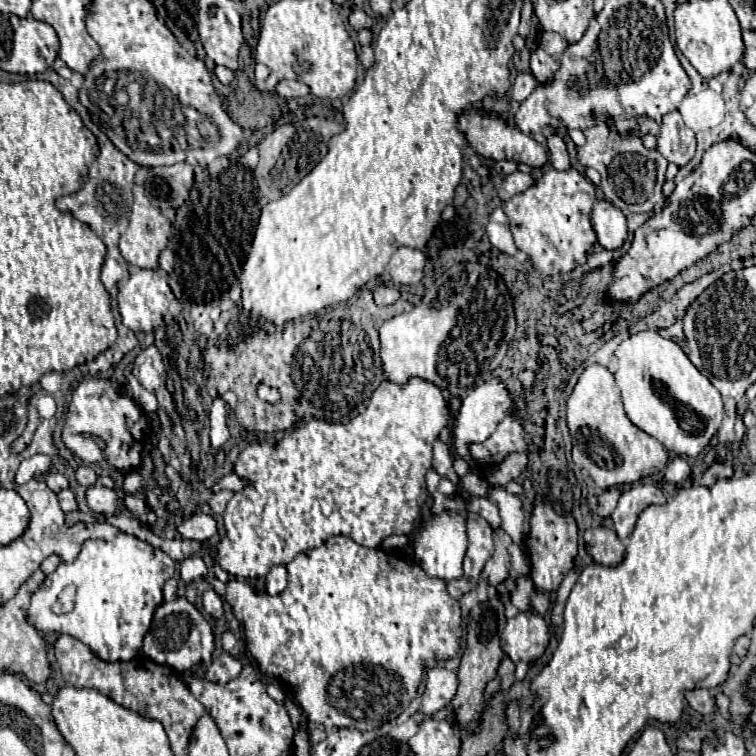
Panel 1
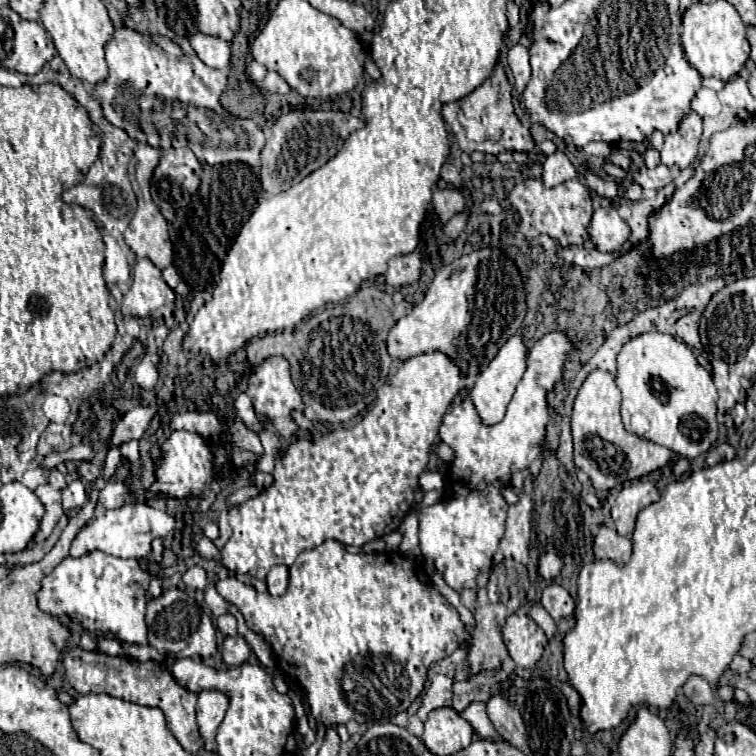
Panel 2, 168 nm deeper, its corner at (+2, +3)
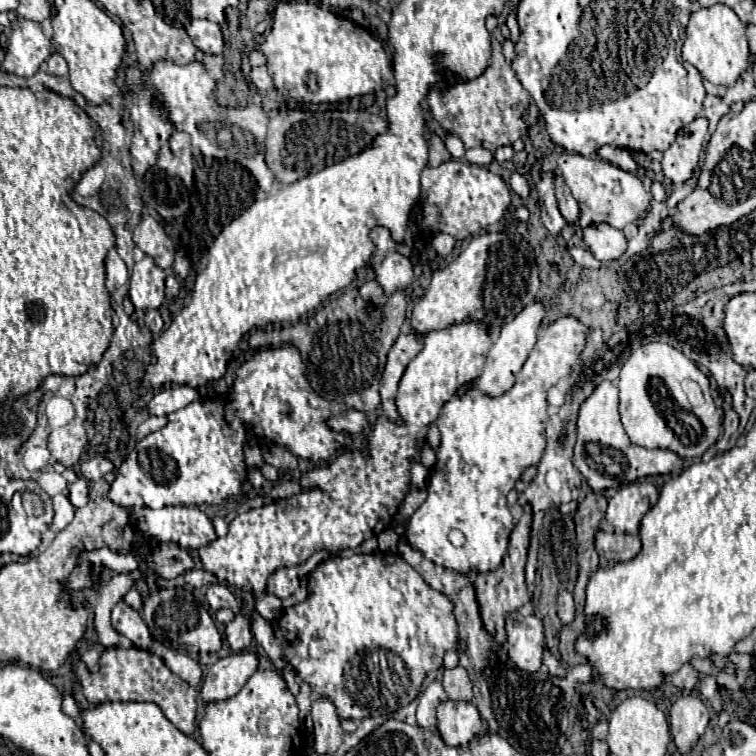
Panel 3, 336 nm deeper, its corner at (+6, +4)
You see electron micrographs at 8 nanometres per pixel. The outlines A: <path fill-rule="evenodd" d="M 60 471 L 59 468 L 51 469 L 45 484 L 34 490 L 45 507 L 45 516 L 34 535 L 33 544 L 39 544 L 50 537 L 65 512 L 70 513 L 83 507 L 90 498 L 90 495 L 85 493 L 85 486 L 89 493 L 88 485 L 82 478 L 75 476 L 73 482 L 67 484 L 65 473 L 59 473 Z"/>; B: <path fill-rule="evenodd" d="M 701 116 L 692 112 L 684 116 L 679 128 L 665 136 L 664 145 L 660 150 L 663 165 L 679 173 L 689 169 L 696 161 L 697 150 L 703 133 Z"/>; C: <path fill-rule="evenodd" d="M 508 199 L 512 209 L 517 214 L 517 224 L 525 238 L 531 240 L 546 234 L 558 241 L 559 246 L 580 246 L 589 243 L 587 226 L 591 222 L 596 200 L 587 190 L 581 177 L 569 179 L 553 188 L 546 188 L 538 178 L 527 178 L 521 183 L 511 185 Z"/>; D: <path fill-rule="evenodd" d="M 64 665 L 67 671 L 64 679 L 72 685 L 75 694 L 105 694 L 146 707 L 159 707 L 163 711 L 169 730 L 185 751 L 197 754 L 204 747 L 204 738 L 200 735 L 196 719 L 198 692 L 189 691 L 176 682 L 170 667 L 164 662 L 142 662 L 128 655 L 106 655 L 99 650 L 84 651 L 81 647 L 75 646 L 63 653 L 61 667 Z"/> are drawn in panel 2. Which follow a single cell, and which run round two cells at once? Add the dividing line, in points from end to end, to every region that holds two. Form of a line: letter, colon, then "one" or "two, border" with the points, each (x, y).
A: two, border (68, 484), (61, 491), (61, 505), (64, 512)
B: one
C: one
D: one

